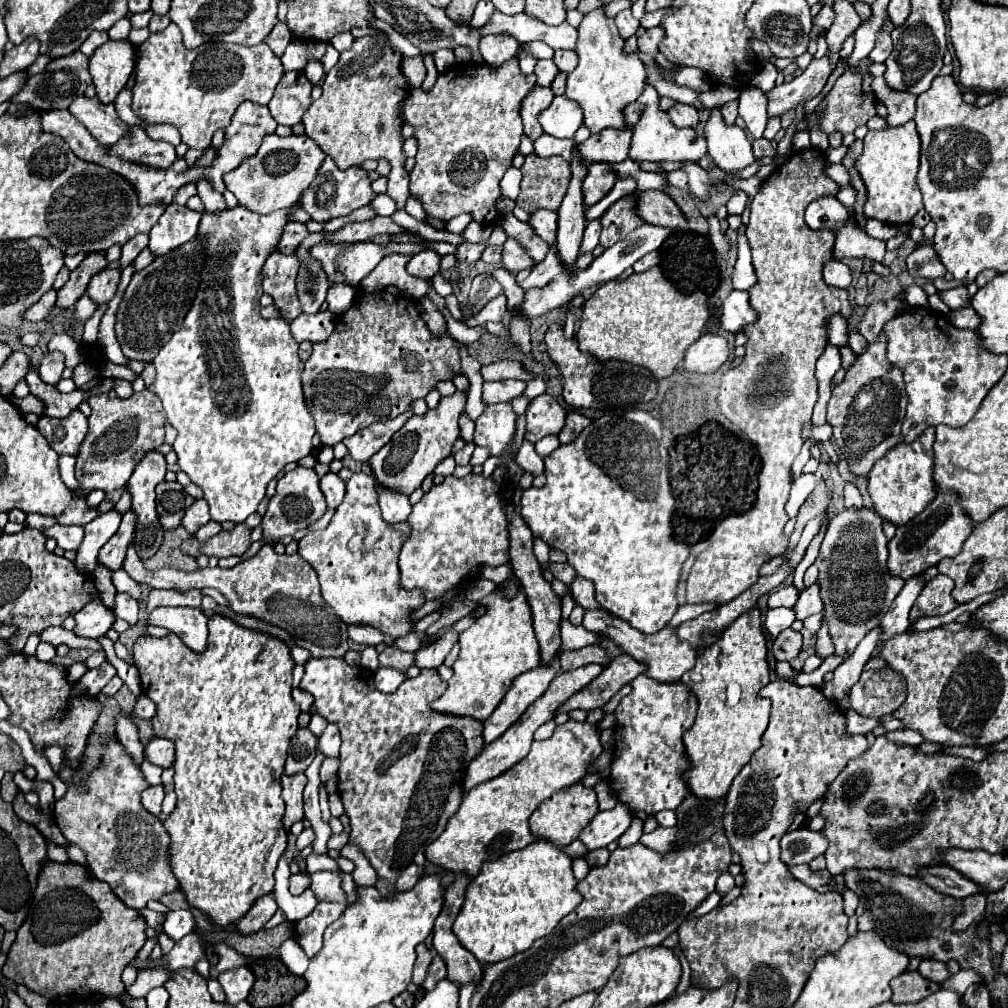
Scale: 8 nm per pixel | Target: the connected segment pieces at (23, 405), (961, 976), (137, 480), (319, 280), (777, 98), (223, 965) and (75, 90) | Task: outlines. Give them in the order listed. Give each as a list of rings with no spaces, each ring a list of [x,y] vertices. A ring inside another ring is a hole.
[[[32,394],[26,396],[26,398],[22,398],[22,400],[14,398],[12,404],[14,404],[22,414],[34,413],[38,414],[38,416],[42,416],[42,402],[40,402],[38,398],[34,398]]]
[[[960,969],[956,974],[953,974],[950,978],[946,978],[946,980],[942,982],[942,988],[954,990],[963,996],[970,984],[978,983],[982,983],[982,977],[979,974],[974,974],[972,970]]]
[[[152,452],[152,454],[146,454],[146,458],[136,466],[134,474],[130,476],[128,480],[128,490],[130,490],[130,496],[132,496],[132,512],[136,514],[136,532],[134,532],[134,548],[140,556],[140,560],[146,560],[146,558],[152,558],[160,544],[164,542],[164,528],[158,520],[158,512],[156,512],[156,494],[154,494],[154,488],[164,480],[164,474],[166,474],[166,460],[162,454],[158,452]]]
[[[306,258],[298,274],[298,298],[304,306],[306,314],[316,314],[326,300],[326,274],[322,274],[322,266],[314,262],[314,258]]]
[[[828,54],[820,60],[812,60],[810,66],[800,72],[792,82],[784,82],[776,86],[768,94],[768,118],[784,116],[786,112],[794,110],[798,104],[816,98],[822,88],[826,86],[830,76],[830,60]]]
[[[216,944],[216,946],[212,946],[212,948],[214,948],[214,952],[220,956],[218,964],[212,966],[212,978],[216,978],[220,972],[226,972],[228,968],[234,968],[234,966],[244,964],[244,956],[238,954],[236,950],[232,950],[230,946],[226,946],[226,944]]]
[[[76,50],[70,56],[62,56],[62,58],[48,62],[46,70],[32,76],[26,82],[26,86],[10,98],[10,102],[28,104],[34,110],[62,110],[62,108],[68,108],[74,98],[82,96],[90,84],[92,84],[92,78],[88,74],[88,56],[84,56],[80,50]]]

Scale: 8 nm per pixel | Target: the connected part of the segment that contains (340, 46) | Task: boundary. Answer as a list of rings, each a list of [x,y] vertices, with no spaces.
[[[340,32],[340,34],[336,34],[336,36],[330,40],[330,44],[332,44],[338,52],[348,50],[348,48],[352,46],[352,42],[354,42],[354,36],[352,36],[350,32]]]

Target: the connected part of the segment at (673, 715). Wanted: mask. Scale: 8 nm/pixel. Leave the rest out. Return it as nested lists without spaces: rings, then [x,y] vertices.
[[[640,674],[632,680],[632,692],[622,698],[614,714],[614,760],[608,784],[616,798],[632,812],[642,810],[650,816],[664,808],[678,808],[688,794],[688,786],[682,780],[682,772],[688,768],[682,734],[696,720],[696,704],[690,690],[682,682],[658,684]]]

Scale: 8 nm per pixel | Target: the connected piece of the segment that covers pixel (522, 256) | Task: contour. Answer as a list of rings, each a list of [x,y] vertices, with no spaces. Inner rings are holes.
[[[508,238],[504,242],[504,250],[502,250],[502,264],[506,270],[510,272],[520,272],[524,268],[532,268],[534,262],[530,262],[530,256],[526,254],[526,250],[522,248],[522,244],[514,238]]]

